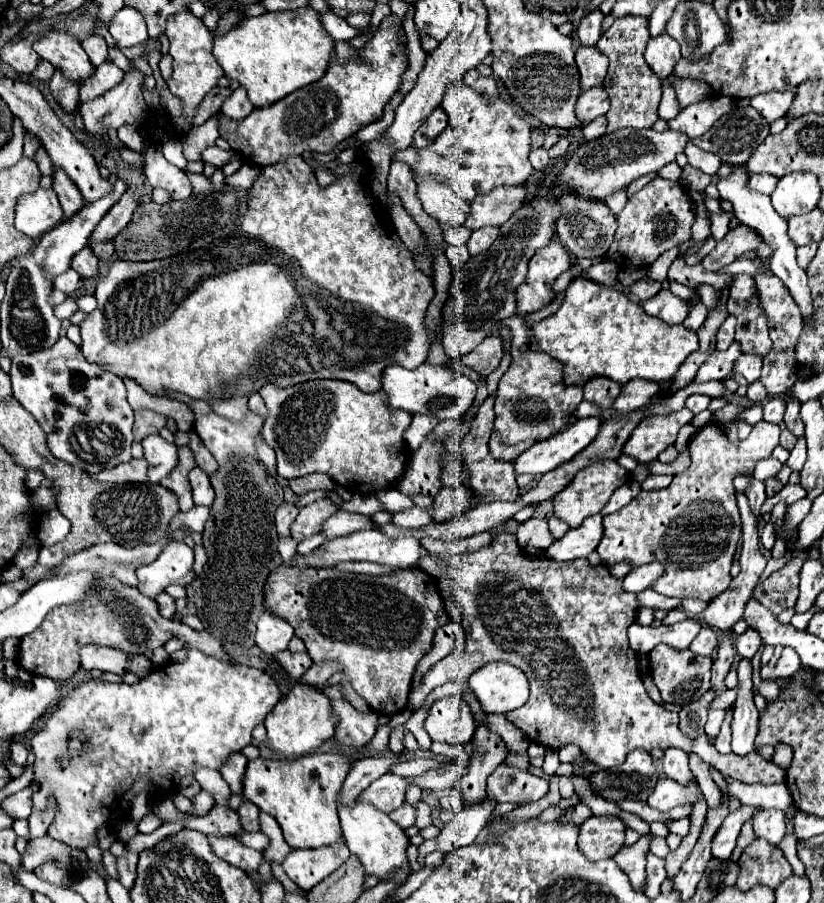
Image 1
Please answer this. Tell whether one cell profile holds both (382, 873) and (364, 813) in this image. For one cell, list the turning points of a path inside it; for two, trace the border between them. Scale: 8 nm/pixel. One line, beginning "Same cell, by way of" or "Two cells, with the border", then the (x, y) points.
Same cell, by way of (377, 843)

